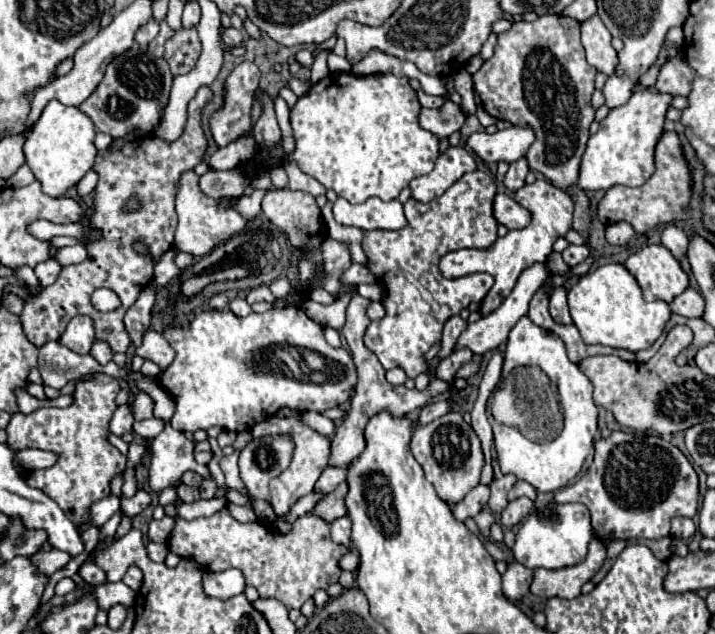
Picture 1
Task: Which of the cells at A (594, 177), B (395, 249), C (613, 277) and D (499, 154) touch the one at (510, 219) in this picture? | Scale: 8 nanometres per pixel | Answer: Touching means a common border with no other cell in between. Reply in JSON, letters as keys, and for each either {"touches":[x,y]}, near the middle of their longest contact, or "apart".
{"A":"apart","B":{"touches":[492,209]},"C":"apart","D":"apart"}

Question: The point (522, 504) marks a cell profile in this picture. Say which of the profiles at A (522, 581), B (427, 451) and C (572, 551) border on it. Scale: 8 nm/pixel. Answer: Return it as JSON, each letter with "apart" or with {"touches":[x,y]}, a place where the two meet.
{"A":"apart","B":"apart","C":{"touches":[524,519]}}

